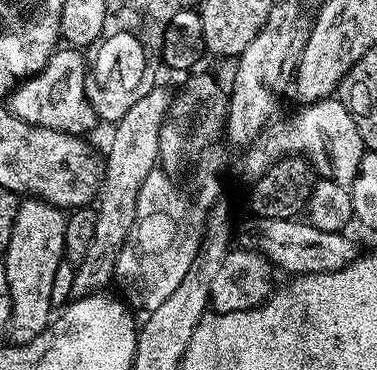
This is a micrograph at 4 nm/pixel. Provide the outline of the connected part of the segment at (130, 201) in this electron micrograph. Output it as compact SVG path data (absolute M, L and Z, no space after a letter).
M163 87L152 89L124 118L115 122L112 133L112 146L106 153L104 179L100 187L96 210L96 226L94 239L90 243L90 251L86 251L86 260L75 266L72 277L73 298L88 297L91 293L107 290L116 271L116 260L134 227L134 219L138 211L138 191L142 191L142 183L152 169L157 168L160 161L160 132L164 121L168 118L170 93Z

